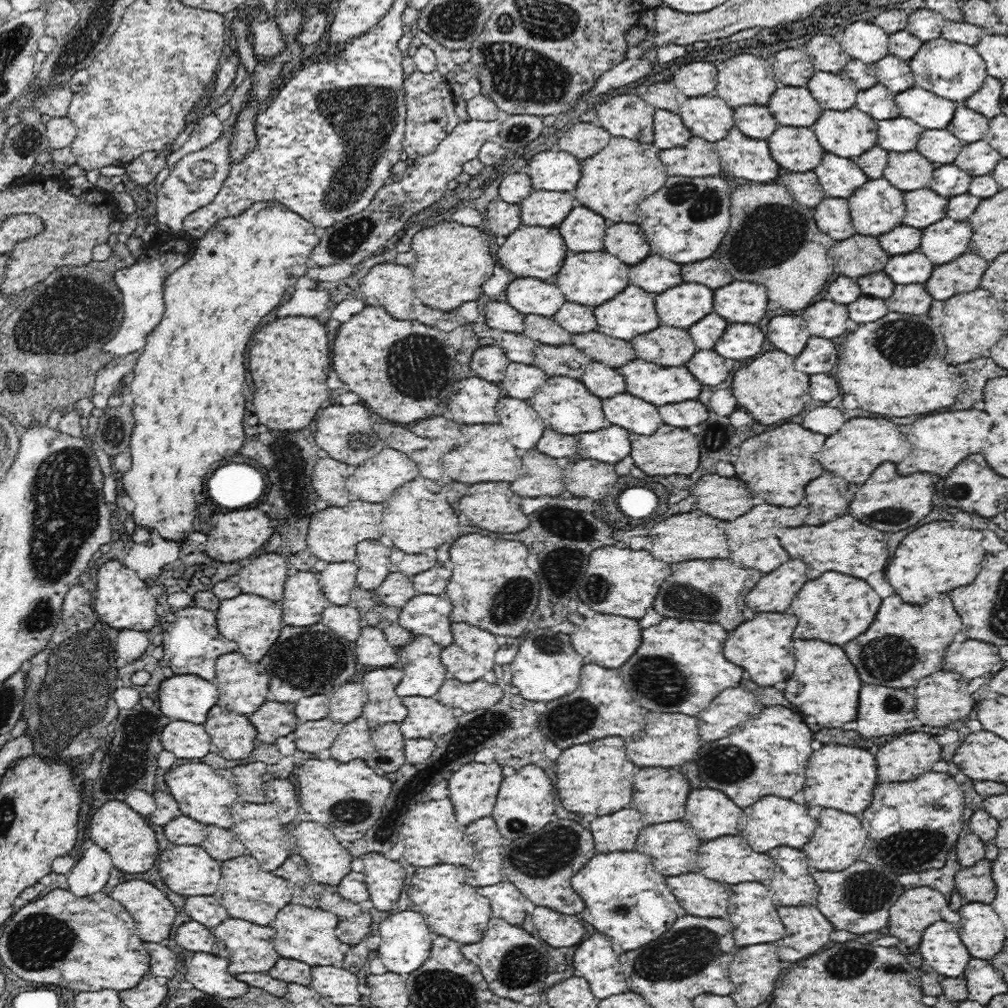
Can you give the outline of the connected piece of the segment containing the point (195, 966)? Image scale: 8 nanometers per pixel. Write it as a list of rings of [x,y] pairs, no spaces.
[[[206,952],[195,953],[185,960],[185,979],[199,991],[218,998],[242,998],[250,986],[240,982],[228,973],[230,962],[227,958],[212,956]]]

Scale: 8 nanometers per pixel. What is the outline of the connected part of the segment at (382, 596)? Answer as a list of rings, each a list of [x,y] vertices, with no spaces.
[[[391,572],[383,583],[375,588],[373,594],[377,603],[386,607],[403,608],[414,596],[417,596],[411,576],[401,572]]]

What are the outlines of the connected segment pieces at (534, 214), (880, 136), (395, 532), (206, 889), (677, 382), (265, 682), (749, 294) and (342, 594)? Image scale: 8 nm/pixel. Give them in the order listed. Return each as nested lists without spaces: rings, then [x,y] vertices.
[[[534,190],[519,204],[521,224],[557,227],[576,204],[576,198],[570,192]]]
[[[899,117],[877,122],[877,144],[889,152],[910,152],[917,147],[925,128],[911,118]]]
[[[430,494],[430,500],[416,500],[406,496],[394,496],[385,503],[383,509],[384,534],[392,541],[394,548],[408,554],[422,554],[428,548],[438,548],[444,542],[456,540],[460,520],[452,506],[440,494]]]
[[[176,845],[160,852],[158,870],[166,886],[183,897],[214,895],[222,876],[221,862],[214,860],[201,845]]]
[[[634,360],[634,362],[618,368],[617,371],[624,376],[628,393],[657,407],[697,399],[702,390],[700,382],[690,373],[686,365],[680,366],[680,368],[662,368],[661,365],[650,364],[646,360]]]
[[[237,650],[219,656],[215,664],[214,678],[220,691],[217,705],[241,715],[252,714],[267,701],[269,680],[270,677],[268,677],[262,665],[248,662],[246,657]]]
[[[734,280],[714,290],[714,312],[724,320],[740,324],[757,324],[767,314],[769,298],[762,284]]]
[[[332,562],[318,572],[320,590],[325,598],[335,606],[347,606],[350,602],[352,588],[358,586],[356,577],[359,566],[352,562]]]

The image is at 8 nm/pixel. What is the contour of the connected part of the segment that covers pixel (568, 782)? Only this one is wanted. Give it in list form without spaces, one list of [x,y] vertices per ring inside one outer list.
[[[608,736],[566,748],[555,760],[558,770],[556,793],[562,804],[570,812],[606,816],[626,808],[632,800],[632,780],[634,780],[634,764],[626,758],[624,740],[620,736]]]

